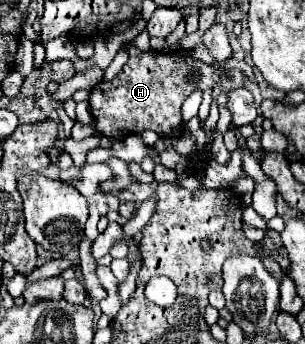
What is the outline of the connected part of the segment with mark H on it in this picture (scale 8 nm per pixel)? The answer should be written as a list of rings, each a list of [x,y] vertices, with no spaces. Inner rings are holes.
[[[128,47],[128,53],[130,53],[130,59],[122,67],[122,71],[110,83],[102,81],[100,85],[96,85],[94,91],[90,93],[90,113],[96,119],[96,129],[102,135],[112,137],[112,139],[120,139],[124,135],[140,133],[140,131],[146,131],[146,129],[154,129],[162,137],[182,137],[182,133],[180,133],[182,131],[180,107],[182,107],[184,99],[194,89],[190,83],[184,81],[186,73],[192,67],[198,67],[200,83],[216,83],[224,75],[224,69],[214,67],[214,65],[206,65],[200,59],[194,59],[190,55],[184,57],[180,51],[144,51],[144,53],[140,53],[140,49],[136,49],[136,47]]]

